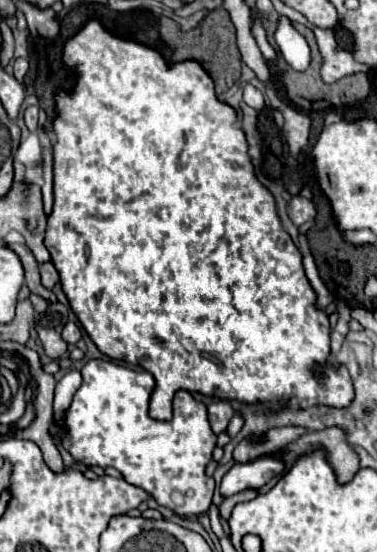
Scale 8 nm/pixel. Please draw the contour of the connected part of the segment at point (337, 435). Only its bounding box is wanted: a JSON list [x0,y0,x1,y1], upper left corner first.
[280,426,360,482]

